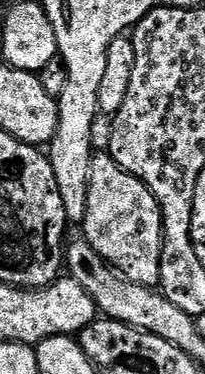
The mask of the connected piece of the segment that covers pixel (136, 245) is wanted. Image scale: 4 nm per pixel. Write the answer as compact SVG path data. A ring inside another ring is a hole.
M108 152L91 159L91 179L87 191L87 209L83 236L95 247L105 264L116 269L128 281L150 287L161 283L161 208L151 191L135 175L125 173Z

